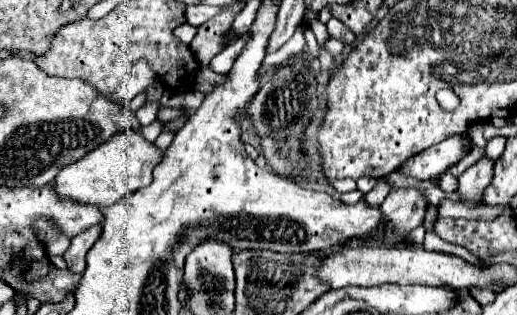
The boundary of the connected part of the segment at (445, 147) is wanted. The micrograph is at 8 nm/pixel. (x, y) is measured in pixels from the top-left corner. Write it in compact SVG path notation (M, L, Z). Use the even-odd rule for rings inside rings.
M455 135L437 143L435 147L425 149L421 155L407 159L397 171L405 177L415 177L417 181L427 181L445 173L449 167L459 163L459 159L463 159L465 153L471 149L465 147L463 137L465 135Z

